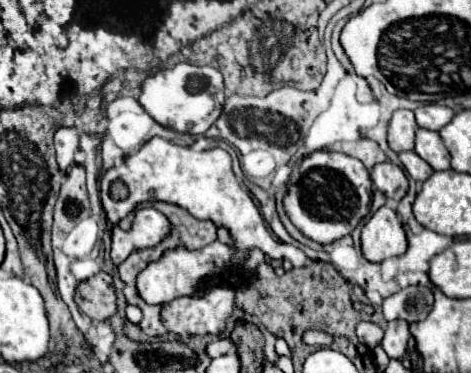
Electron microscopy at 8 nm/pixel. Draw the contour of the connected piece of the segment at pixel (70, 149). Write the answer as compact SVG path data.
M60 128L54 136L56 146L56 162L60 170L66 170L68 164L72 164L74 152L78 150L78 134L76 128Z

